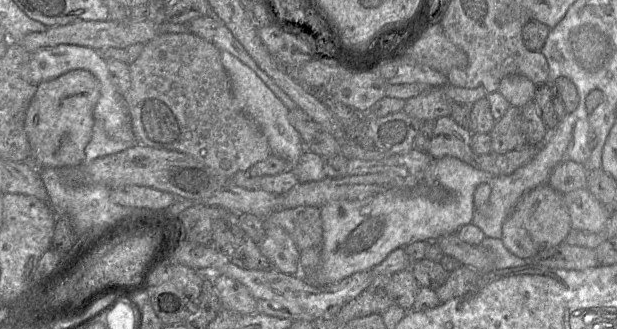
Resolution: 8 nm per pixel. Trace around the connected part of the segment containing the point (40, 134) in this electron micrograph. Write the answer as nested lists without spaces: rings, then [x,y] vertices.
[[[83,69],[69,71],[53,80],[41,82],[27,109],[25,131],[31,146],[31,162],[37,168],[75,167],[83,163],[85,148],[90,142],[95,119],[94,108],[100,97],[100,83]]]

